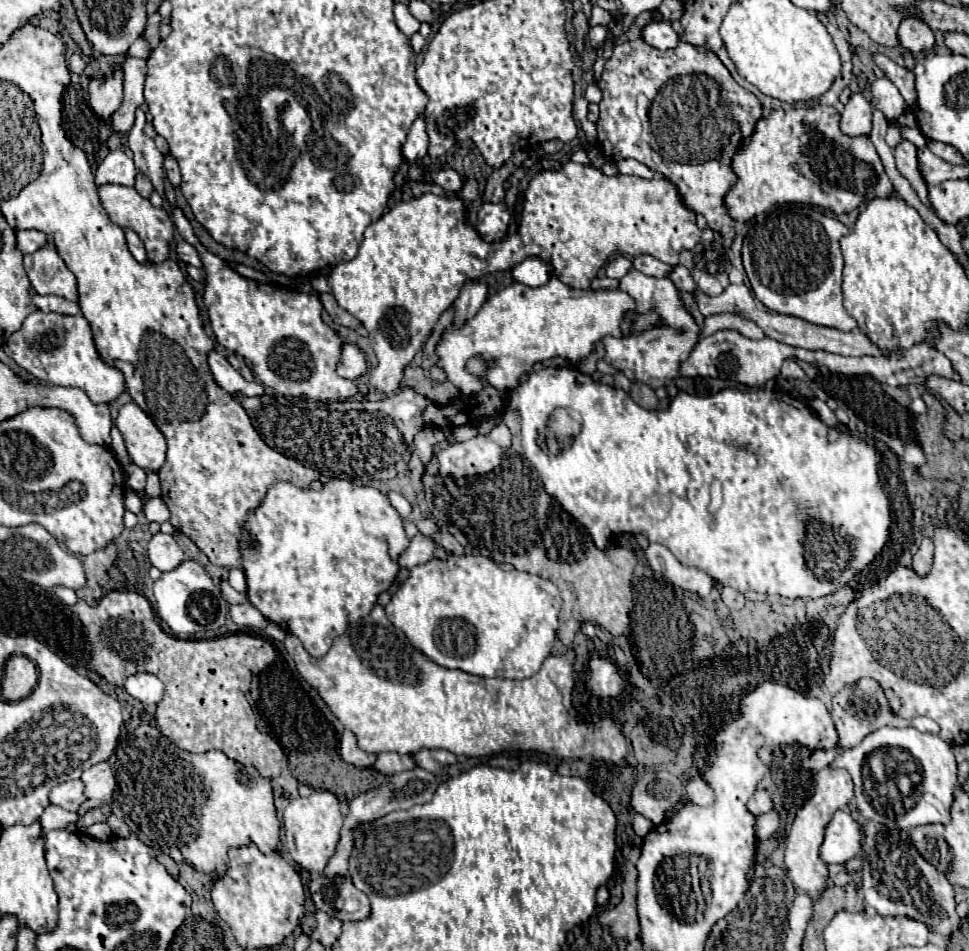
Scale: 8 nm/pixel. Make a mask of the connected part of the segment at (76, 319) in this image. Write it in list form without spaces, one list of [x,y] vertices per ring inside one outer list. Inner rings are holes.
[[[35,310],[29,314],[9,342],[3,346],[9,358],[13,358],[21,368],[31,372],[37,380],[55,386],[77,386],[87,392],[95,404],[109,404],[125,390],[125,378],[121,370],[107,366],[97,354],[93,332],[89,322],[81,316],[63,316],[55,312]]]

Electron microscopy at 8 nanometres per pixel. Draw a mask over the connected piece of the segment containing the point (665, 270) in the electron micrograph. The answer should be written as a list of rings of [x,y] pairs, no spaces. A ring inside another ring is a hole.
[[[637,256],[637,258],[633,258],[631,264],[635,270],[639,270],[647,276],[653,276],[653,278],[665,278],[665,276],[669,276],[669,270],[671,270],[669,264],[663,264],[661,260],[651,258],[651,256]]]

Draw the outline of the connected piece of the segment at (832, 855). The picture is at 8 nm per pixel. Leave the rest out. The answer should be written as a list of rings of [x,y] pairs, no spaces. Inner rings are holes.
[[[837,810],[825,830],[821,858],[827,864],[845,864],[861,852],[861,824],[849,810]]]

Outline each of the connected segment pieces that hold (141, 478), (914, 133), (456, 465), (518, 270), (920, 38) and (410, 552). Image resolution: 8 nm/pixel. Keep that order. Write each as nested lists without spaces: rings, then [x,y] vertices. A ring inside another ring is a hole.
[[[131,462],[131,466],[125,468],[125,472],[127,472],[127,484],[129,484],[135,492],[141,492],[141,490],[145,488],[145,480],[147,480],[145,470]]]
[[[900,126],[901,133],[903,138],[909,140],[913,143],[917,148],[922,148],[925,146],[925,136],[917,130],[917,128],[909,128]]]
[[[477,434],[471,440],[455,442],[435,454],[435,468],[441,476],[475,476],[487,474],[501,464],[502,450],[487,436]]]
[[[527,258],[511,270],[513,278],[527,286],[543,286],[551,278],[551,266],[541,258]]]
[[[913,16],[903,18],[897,36],[899,36],[901,46],[907,48],[907,50],[913,52],[913,54],[919,54],[919,52],[923,52],[923,50],[929,50],[929,48],[933,48],[933,44],[935,44],[933,30],[931,30],[923,20],[917,20],[917,18],[913,18]]]
[[[417,534],[415,538],[411,538],[411,544],[399,556],[399,566],[411,570],[417,564],[429,562],[433,558],[433,552],[435,552],[435,542],[423,534]]]

